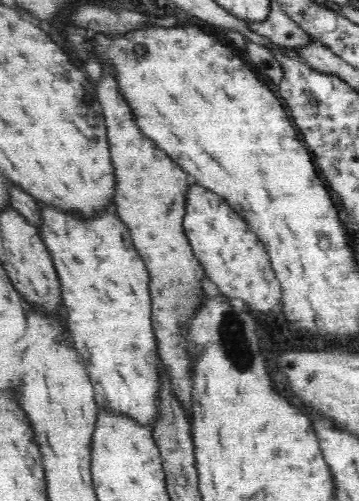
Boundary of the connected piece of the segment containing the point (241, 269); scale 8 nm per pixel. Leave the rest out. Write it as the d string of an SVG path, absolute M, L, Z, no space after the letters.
M202 186L192 188L183 225L208 278L226 298L246 302L246 308L254 314L268 314L280 304L280 284L270 268L266 248L222 198Z

